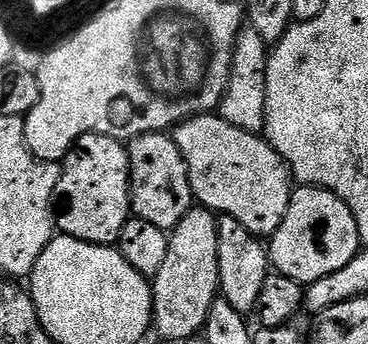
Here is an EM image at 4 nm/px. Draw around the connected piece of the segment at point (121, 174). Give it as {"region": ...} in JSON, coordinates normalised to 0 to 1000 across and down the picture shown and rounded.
{"region":[[[231,392],[190,427],[163,483],[168,512],[147,552],[149,663],[217,701],[318,709],[337,654],[359,631],[345,419],[291,392]]]}

